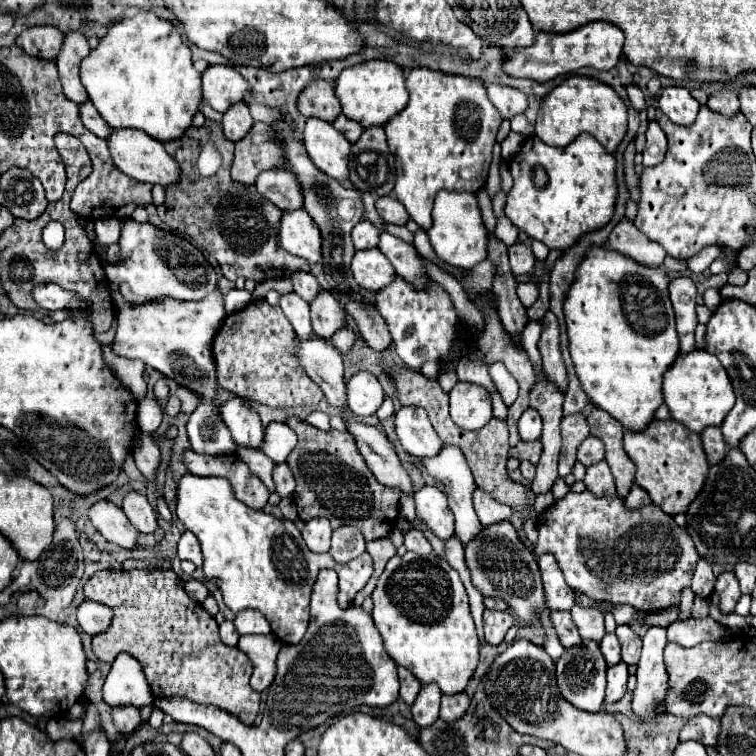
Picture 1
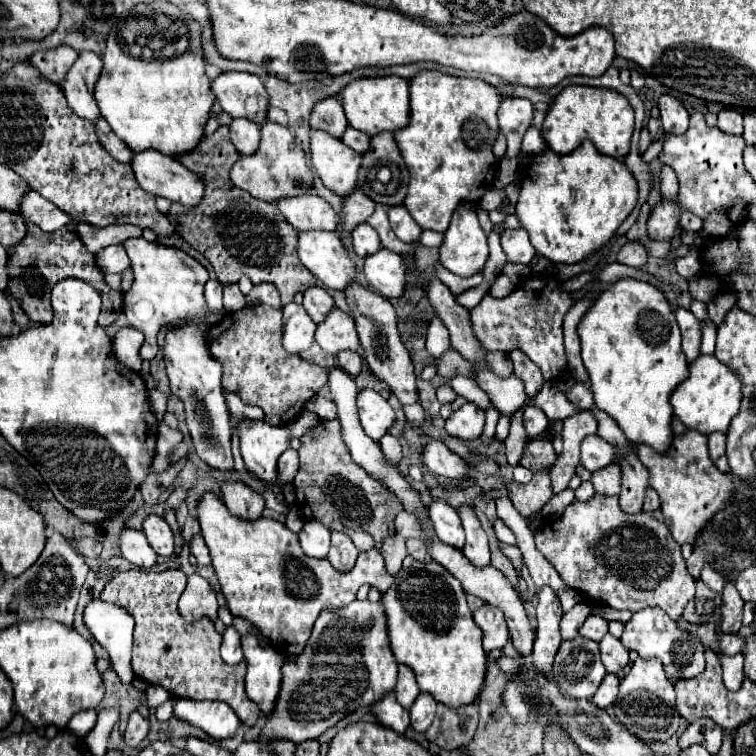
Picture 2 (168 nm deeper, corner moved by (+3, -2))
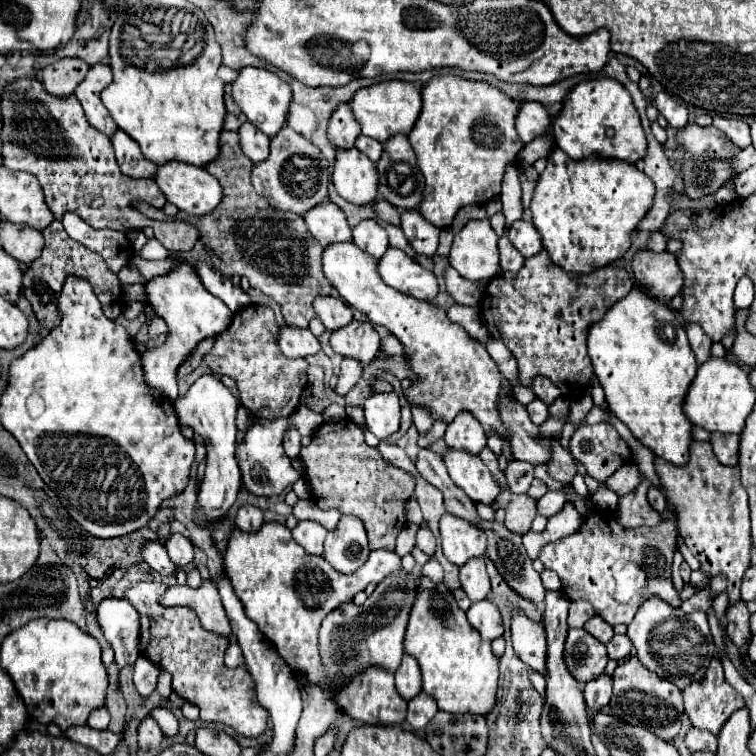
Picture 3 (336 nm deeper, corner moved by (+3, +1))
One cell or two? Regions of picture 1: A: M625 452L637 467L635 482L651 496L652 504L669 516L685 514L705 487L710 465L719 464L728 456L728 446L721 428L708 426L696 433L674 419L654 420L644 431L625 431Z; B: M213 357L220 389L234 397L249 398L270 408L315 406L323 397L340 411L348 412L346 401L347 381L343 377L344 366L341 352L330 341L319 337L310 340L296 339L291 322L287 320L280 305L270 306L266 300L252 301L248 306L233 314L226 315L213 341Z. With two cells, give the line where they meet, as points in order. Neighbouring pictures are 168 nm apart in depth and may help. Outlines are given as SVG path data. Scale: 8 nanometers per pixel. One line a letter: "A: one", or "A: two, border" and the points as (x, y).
A: two, border (700, 433), (701, 443), (709, 465)
B: two, border (297, 339), (295, 354), (299, 364), (319, 386), (324, 396)

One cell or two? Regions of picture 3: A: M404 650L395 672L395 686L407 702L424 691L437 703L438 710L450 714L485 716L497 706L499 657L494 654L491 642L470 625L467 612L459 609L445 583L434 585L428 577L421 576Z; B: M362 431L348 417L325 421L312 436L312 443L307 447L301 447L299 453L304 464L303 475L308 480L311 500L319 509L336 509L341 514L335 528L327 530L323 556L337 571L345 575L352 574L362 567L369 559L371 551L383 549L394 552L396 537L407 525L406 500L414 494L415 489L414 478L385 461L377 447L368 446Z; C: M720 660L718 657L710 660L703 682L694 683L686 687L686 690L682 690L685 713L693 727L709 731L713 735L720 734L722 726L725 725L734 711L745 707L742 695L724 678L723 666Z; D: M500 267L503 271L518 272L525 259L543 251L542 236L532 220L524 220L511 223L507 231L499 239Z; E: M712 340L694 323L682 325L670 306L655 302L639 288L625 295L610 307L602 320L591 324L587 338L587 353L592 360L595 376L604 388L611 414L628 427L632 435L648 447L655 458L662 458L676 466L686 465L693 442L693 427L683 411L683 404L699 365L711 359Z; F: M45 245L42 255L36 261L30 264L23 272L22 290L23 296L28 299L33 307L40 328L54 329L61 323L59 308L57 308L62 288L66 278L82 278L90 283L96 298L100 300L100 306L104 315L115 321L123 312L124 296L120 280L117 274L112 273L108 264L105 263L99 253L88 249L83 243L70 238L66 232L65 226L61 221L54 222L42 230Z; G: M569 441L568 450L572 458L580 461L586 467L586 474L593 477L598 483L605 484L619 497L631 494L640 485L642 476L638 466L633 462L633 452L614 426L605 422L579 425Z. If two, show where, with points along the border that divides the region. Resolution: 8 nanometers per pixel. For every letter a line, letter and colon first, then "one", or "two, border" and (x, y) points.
A: two, border (404, 652), (411, 654), (417, 661), (421, 676), (421, 688), (423, 690)
B: two, border (341, 514), (351, 514), (359, 520), (365, 528), (368, 546), (371, 550)
C: one
D: two, border (506, 232), (511, 244), (525, 258)
E: two, border (685, 325), (686, 338), (698, 365)
F: one
G: two, border (632, 462), (626, 462), (605, 483)

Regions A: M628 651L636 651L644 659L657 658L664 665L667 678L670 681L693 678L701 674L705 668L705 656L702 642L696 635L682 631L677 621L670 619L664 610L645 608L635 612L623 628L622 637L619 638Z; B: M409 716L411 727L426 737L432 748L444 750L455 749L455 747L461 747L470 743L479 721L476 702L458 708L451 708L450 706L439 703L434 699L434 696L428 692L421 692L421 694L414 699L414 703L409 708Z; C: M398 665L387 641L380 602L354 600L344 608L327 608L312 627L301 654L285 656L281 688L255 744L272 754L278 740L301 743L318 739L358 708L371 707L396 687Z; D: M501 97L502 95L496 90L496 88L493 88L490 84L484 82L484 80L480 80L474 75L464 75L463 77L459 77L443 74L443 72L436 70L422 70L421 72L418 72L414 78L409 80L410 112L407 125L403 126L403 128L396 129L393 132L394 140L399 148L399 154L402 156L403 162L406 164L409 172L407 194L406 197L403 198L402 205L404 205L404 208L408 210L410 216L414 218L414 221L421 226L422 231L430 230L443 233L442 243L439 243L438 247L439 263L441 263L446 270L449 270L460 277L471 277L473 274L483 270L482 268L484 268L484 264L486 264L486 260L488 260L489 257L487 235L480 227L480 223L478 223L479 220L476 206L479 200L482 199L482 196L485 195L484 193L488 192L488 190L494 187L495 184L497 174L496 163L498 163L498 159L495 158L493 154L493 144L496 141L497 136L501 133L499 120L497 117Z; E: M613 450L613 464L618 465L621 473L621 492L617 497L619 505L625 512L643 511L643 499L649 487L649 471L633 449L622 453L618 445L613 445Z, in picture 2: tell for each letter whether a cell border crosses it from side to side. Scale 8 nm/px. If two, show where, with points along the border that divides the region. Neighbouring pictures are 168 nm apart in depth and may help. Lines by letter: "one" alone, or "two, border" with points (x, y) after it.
A: one
B: two, border (438, 702), (435, 716), (429, 728), (422, 734)
C: one
D: two, border (477, 203), (461, 201), (450, 214), (446, 229), (442, 232)
E: one

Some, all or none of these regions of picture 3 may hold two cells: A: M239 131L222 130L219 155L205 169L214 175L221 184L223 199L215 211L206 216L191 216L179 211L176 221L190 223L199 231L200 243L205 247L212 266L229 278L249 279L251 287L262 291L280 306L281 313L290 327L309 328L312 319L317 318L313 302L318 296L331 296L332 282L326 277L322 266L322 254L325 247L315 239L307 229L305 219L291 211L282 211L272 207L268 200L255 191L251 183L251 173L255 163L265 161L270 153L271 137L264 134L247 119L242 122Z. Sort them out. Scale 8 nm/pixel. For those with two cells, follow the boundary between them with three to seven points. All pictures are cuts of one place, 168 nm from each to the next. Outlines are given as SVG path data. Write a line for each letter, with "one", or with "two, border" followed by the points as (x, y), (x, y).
A: two, border (237, 132), (237, 139), (241, 150), (254, 163)

